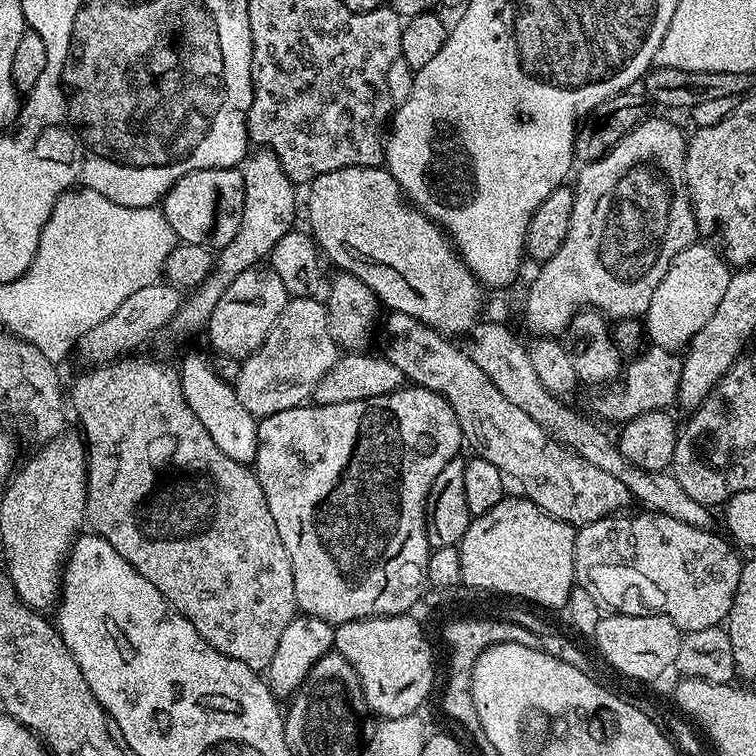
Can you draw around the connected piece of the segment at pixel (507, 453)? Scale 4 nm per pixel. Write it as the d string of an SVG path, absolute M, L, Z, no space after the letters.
M392 312L389 317L389 336L382 348L383 356L394 362L398 370L402 370L405 381L419 388L434 390L439 396L446 398L458 418L463 443L467 447L469 444L479 459L498 466L500 473L509 481L517 480L520 483L519 491L530 502L534 502L534 506L554 518L564 520L577 530L586 527L590 522L598 522L603 516L615 516L627 509L624 507L630 503L630 495L621 479L598 470L593 463L586 462L584 458L552 439L542 425L534 422L534 418L530 418L530 414L524 413L519 406L514 406L514 402L510 402L510 398L506 398L506 394L502 394L502 390L498 390L498 386L494 386L494 382L490 382L490 378L482 374L478 362L474 362L463 347L456 345L459 343L424 324L417 324L414 318L404 316L401 312Z

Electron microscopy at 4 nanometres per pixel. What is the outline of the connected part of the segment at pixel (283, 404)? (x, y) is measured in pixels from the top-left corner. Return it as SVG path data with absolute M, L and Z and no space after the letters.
M311 296L289 299L260 349L243 357L241 373L234 383L238 402L257 418L299 408L341 355L342 349L330 332L327 307Z

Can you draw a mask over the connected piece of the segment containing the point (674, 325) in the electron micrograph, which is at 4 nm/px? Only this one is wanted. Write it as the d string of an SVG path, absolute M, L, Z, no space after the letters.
M693 242L688 244L670 262L654 298L650 298L648 311L642 317L642 323L651 347L667 352L679 353L687 349L688 343L710 322L710 317L718 310L718 302L726 295L726 286L730 286L733 269L724 259L719 247Z

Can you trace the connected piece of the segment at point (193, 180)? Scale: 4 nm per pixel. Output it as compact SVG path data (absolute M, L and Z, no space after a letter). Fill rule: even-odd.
M211 168L194 170L178 178L178 182L174 182L174 186L163 198L162 211L179 243L203 244L211 241L213 245L223 246L234 238L238 230L243 205L241 169ZM211 236L213 241L210 239Z

